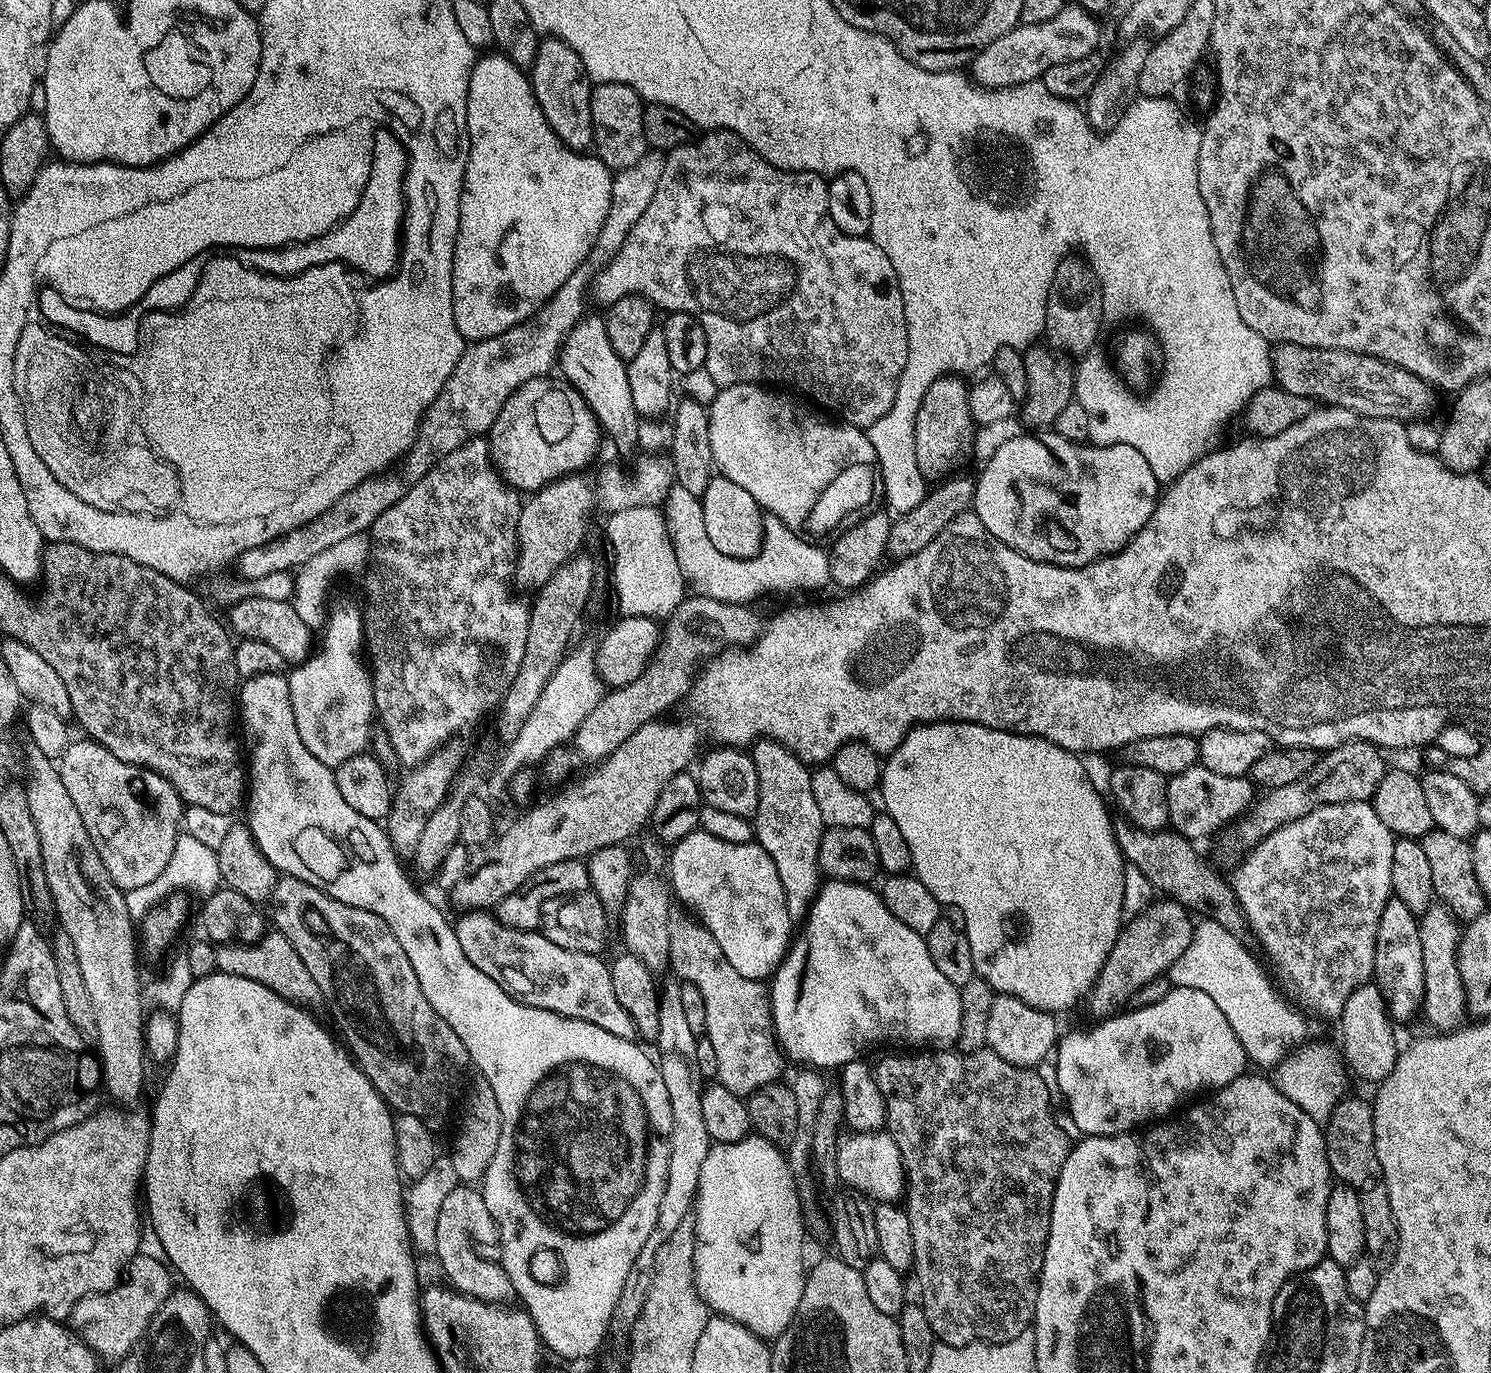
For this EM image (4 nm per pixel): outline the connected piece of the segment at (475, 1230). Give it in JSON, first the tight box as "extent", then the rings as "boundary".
{"extent":[434,1183,513,1305],"boundary":[[[460,1183],[444,1199],[442,1210],[438,1213],[438,1242],[434,1253],[440,1259],[440,1268],[449,1285],[456,1291],[472,1296],[475,1300],[485,1300],[488,1304],[503,1305],[513,1299],[512,1283],[499,1259],[479,1256],[483,1248],[493,1247],[497,1239],[496,1224],[490,1210],[486,1210],[484,1193],[479,1187]]]}

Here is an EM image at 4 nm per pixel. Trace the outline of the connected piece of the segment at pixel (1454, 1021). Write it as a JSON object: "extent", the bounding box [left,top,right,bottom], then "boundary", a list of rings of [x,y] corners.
{"extent":[1419,903,1466,1030],"boundary":[[[1433,903],[1431,907],[1422,913],[1419,917],[1420,922],[1420,938],[1422,940],[1422,966],[1424,967],[1424,1002],[1422,1005],[1422,1016],[1425,1016],[1430,1023],[1433,1024],[1433,1029],[1436,1030],[1456,1030],[1461,1027],[1462,1021],[1460,1019],[1465,1019],[1466,1009],[1464,1006],[1464,987],[1462,986],[1462,978],[1458,974],[1458,966],[1456,965],[1456,945],[1460,939],[1461,929],[1458,927],[1458,921],[1452,914],[1452,909],[1439,903]]]}

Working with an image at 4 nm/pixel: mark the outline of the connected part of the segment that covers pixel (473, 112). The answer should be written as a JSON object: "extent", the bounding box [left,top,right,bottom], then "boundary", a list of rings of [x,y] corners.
{"extent":[452,54,613,342],"boundary":[[[484,54],[477,59],[475,66],[470,74],[470,86],[468,87],[468,161],[466,162],[466,170],[464,171],[464,185],[462,186],[462,194],[460,195],[460,221],[458,222],[458,238],[454,246],[454,270],[452,271],[452,301],[454,302],[454,322],[458,326],[458,330],[464,335],[465,341],[475,342],[485,340],[486,338],[494,338],[498,334],[502,334],[506,330],[510,330],[514,326],[518,326],[524,320],[529,320],[539,308],[542,307],[547,300],[552,297],[555,292],[560,289],[562,282],[566,282],[566,278],[570,278],[570,274],[574,274],[574,270],[579,264],[587,258],[590,250],[596,245],[598,234],[602,230],[602,222],[606,222],[606,210],[610,210],[610,190],[612,189],[613,173],[604,165],[599,156],[595,154],[585,154],[575,152],[573,148],[567,148],[558,138],[558,134],[554,134],[554,130],[550,126],[550,122],[546,122],[546,114],[542,114],[542,106],[538,106],[538,98],[532,89],[532,82],[529,73],[523,68],[519,68],[514,62],[510,62],[510,58],[506,58],[502,54],[496,56],[488,56],[492,54]]]}

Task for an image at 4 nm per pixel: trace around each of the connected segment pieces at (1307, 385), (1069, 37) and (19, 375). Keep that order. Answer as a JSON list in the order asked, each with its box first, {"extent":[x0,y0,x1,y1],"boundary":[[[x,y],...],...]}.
[{"extent":[1270,344,1434,422],"boundary":[[[1277,344],[1270,355],[1272,375],[1279,387],[1324,406],[1345,408],[1363,416],[1409,422],[1423,417],[1423,412],[1432,404],[1434,392],[1429,381],[1419,380],[1414,374],[1373,356],[1297,344]]]},{"extent":[970,6,1100,88],"boundary":[[[1065,6],[1050,22],[1034,22],[1033,24],[1019,23],[1011,28],[1002,38],[990,42],[982,51],[976,53],[970,61],[970,76],[981,88],[1009,88],[1015,84],[1025,84],[1031,80],[1040,80],[1050,66],[1058,66],[1062,62],[1074,62],[1078,58],[1086,58],[1097,51],[1096,43],[1100,40],[1100,28],[1096,25],[1097,17],[1079,6]]]},{"extent":[13,322,180,516],"boundary":[[[29,322],[24,325],[24,329],[22,330],[22,338],[18,342],[18,346],[16,347],[16,357],[13,358],[14,362],[14,388],[17,391],[18,400],[22,404],[23,410],[23,418],[26,421],[26,430],[29,433],[30,442],[33,443],[34,450],[37,451],[37,455],[41,456],[42,462],[45,463],[47,467],[49,467],[51,474],[54,475],[54,478],[58,480],[66,488],[66,490],[70,490],[75,497],[80,498],[82,501],[87,502],[90,506],[94,506],[95,509],[100,509],[103,512],[133,512],[134,514],[138,514],[139,516],[151,516],[153,514],[168,514],[173,511],[180,503],[180,479],[176,477],[176,472],[168,463],[161,460],[159,456],[156,454],[156,449],[149,444],[148,439],[146,438],[146,434],[142,430],[142,426],[140,425],[140,405],[141,403],[136,401],[136,396],[144,396],[144,392],[142,390],[137,390],[136,388],[136,380],[132,380],[132,376],[128,376],[128,372],[112,372],[112,368],[92,368],[92,364],[132,364],[132,356],[128,356],[128,350],[122,350],[120,352],[116,352],[116,348],[108,348],[108,347],[97,347],[93,350],[93,354],[88,356],[88,352],[82,351],[82,344],[79,339],[73,338],[69,335],[68,332],[63,330],[62,328],[58,328],[53,324],[47,322],[39,322],[40,324],[35,324],[35,322]]]}]

